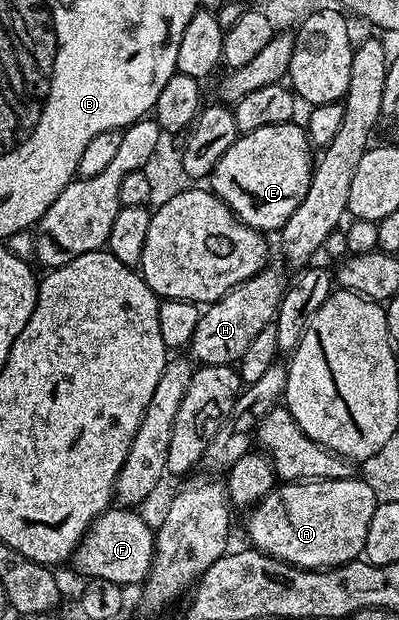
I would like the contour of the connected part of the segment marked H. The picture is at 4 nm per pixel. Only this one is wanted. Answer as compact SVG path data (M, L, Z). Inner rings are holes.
M267 262L251 279L236 285L227 295L209 304L199 314L196 333L188 344L189 358L195 364L225 367L237 364L244 357L248 345L252 345L256 333L273 324L274 317L278 314L278 302L288 286L287 268L279 263Z

